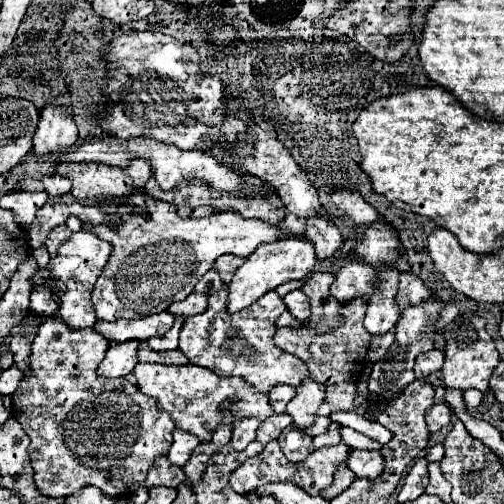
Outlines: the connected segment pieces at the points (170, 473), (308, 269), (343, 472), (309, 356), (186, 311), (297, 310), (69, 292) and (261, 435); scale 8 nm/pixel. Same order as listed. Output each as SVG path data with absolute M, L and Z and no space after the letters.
M161 455L153 461L153 467L147 473L145 487L165 486L176 489L180 483L186 481L183 469L171 465L167 455Z
M287 213L285 219L279 223L279 229L283 233L299 235L301 239L279 239L275 243L261 243L257 247L257 251L253 251L247 257L247 261L237 269L237 275L229 283L229 305L227 305L229 313L237 313L237 311L249 307L251 303L255 303L267 291L273 291L279 285L293 281L293 279L305 279L307 275L311 275L315 271L315 263L317 263L315 245L305 237L305 231L307 231L305 219Z
M337 467L337 473L333 477L333 483L329 487L325 487L325 491L321 491L321 495L327 501L331 501L337 495L341 495L355 479L357 479L357 475L353 475L353 471L349 471L349 467Z
M357 297L341 305L339 315L345 319L345 323L339 329L331 329L327 333L319 333L311 323L303 323L299 329L295 327L281 327L275 335L275 345L291 355L297 355L311 373L311 379L321 383L325 387L325 401L319 407L317 415L331 415L333 411L349 411L353 407L357 379L365 369L367 352L371 335L363 327L365 319L365 299Z
M193 293L189 295L189 299L181 301L181 303L173 303L173 307L169 307L169 313L173 315L199 315L207 309L207 295L205 293Z
M291 291L283 297L289 313L299 319L299 321L307 321L311 315L311 305L309 305L309 297L303 291Z
M77 231L65 243L59 245L57 255L49 259L47 267L39 269L37 275L31 277L33 287L45 285L47 281L53 281L51 283L51 291L57 293L61 301L59 301L59 311L55 315L51 315L51 317L59 317L73 331L87 329L87 327L93 327L97 323L97 315L95 315L93 301L91 301L91 291L93 291L93 283L101 275L101 271L103 271L103 267L105 267L105 263L109 259L109 255L111 255L109 243L97 239L89 231Z
M287 413L273 415L273 417L265 419L265 421L261 421L261 423L259 423L259 429L257 429L257 441L261 441L263 445L267 445L269 441L277 439L277 437L281 435L281 431L283 431L285 427L289 427L291 423L293 423L293 421L291 421L291 417L289 417Z

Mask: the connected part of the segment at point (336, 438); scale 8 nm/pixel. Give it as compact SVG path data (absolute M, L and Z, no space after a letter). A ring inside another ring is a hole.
M331 423L331 425L327 427L327 431L325 431L325 433L321 433L321 435L317 435L317 437L313 437L313 445L315 445L317 449L321 449L321 447L325 447L325 445L337 445L337 443L341 441L339 429L341 429L341 425Z

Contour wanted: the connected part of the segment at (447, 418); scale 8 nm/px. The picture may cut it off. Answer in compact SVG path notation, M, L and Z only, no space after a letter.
M437 403L433 405L429 411L427 411L427 427L431 433L439 431L441 427L449 425L451 423L451 409L445 405L445 403Z

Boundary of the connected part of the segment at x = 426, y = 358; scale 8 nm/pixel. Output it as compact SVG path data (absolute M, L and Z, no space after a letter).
M433 349L433 351L421 353L421 355L415 359L415 367L413 367L413 371L415 371L415 375L417 375L417 377L419 377L419 375L427 377L427 375L431 375L431 373L437 373L437 371L441 371L441 367L443 367L443 361L445 361L445 355L443 355L443 351L439 351L439 349Z

